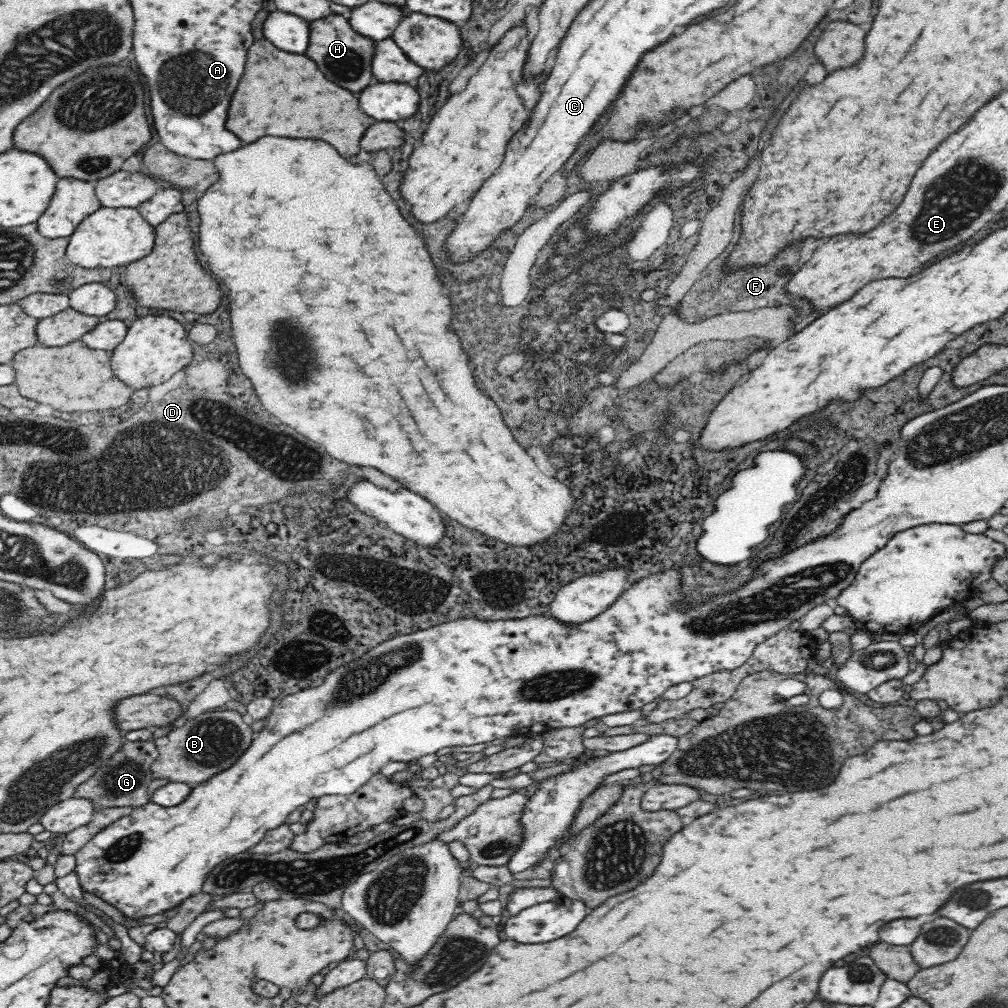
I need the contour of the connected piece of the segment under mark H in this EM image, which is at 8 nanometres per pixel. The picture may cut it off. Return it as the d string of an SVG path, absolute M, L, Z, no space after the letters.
M328 16L324 20L316 20L310 24L310 44L306 50L306 56L316 62L318 70L336 86L350 90L350 92L362 92L370 82L376 82L371 71L371 62L374 56L376 42L371 38L364 38L356 34L350 28L346 18L342 16Z

